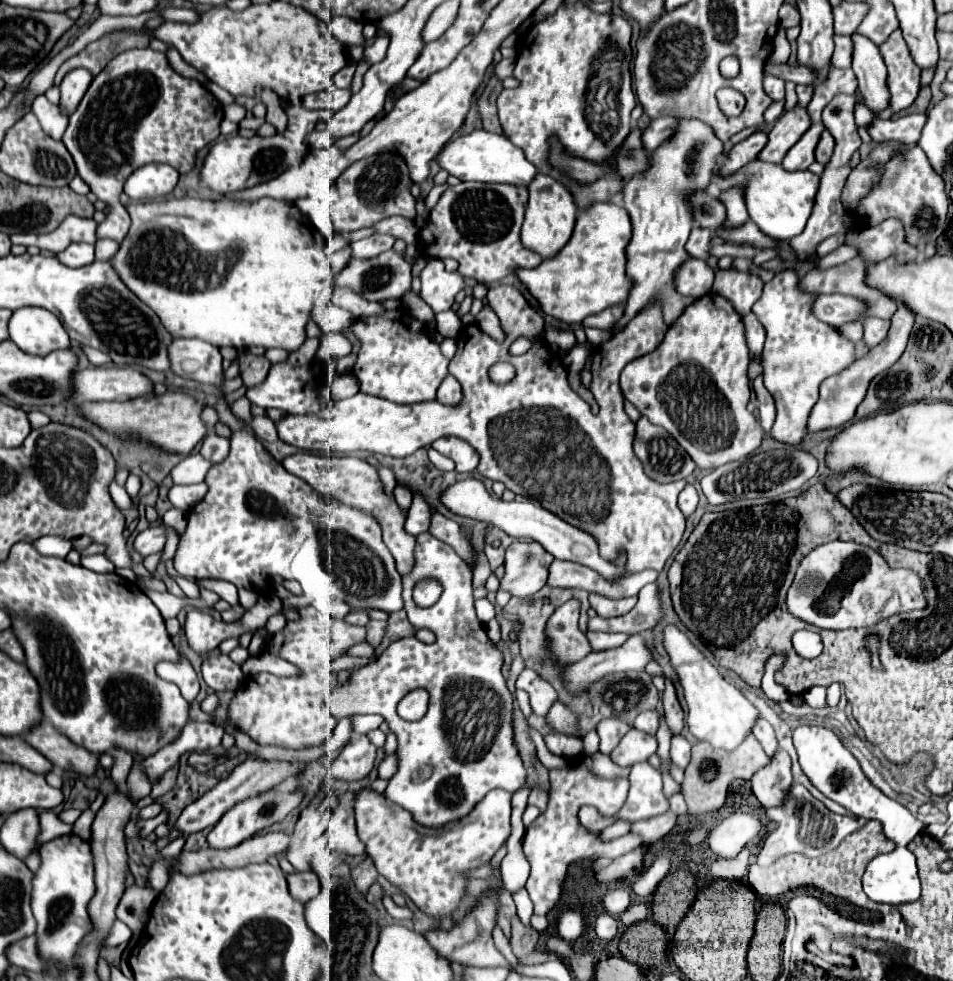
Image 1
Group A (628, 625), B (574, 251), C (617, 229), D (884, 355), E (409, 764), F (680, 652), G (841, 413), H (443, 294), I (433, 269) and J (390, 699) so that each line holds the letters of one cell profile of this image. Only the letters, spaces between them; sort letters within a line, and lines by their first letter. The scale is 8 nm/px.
A
B C
D G
E J
F
H I

